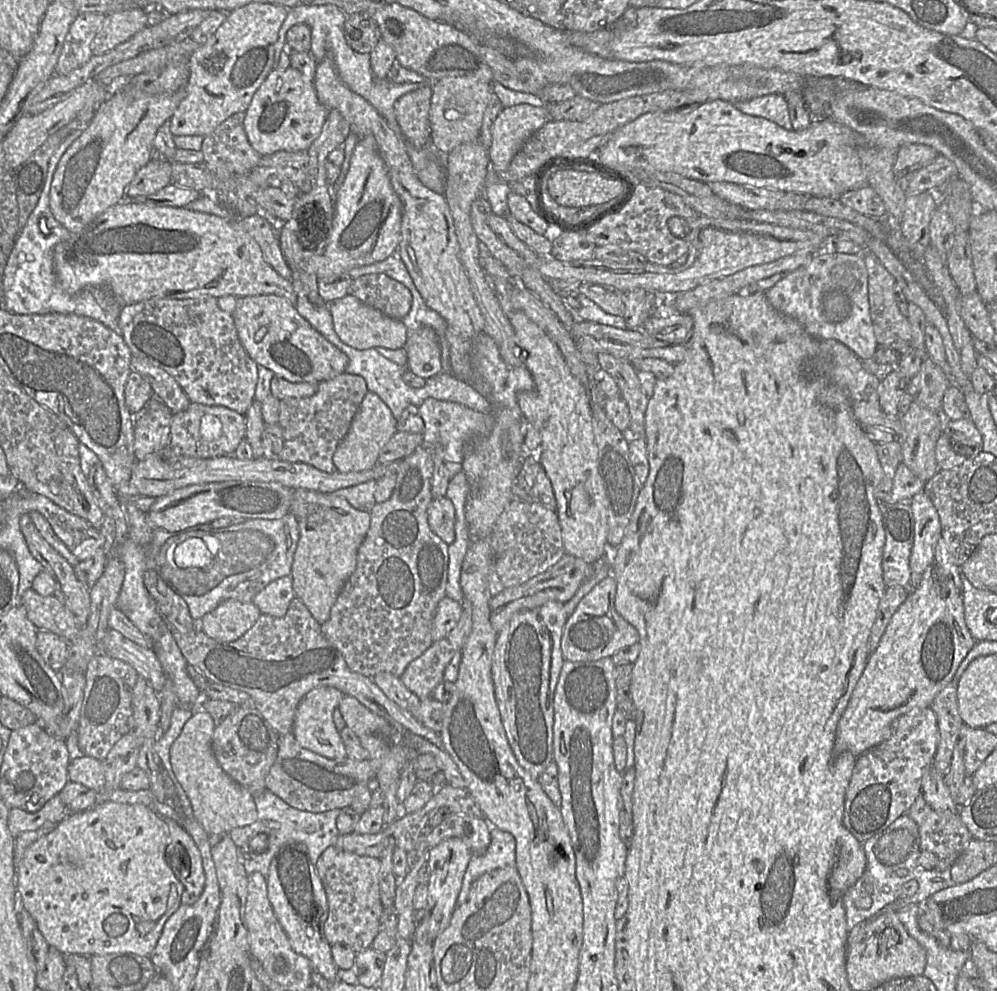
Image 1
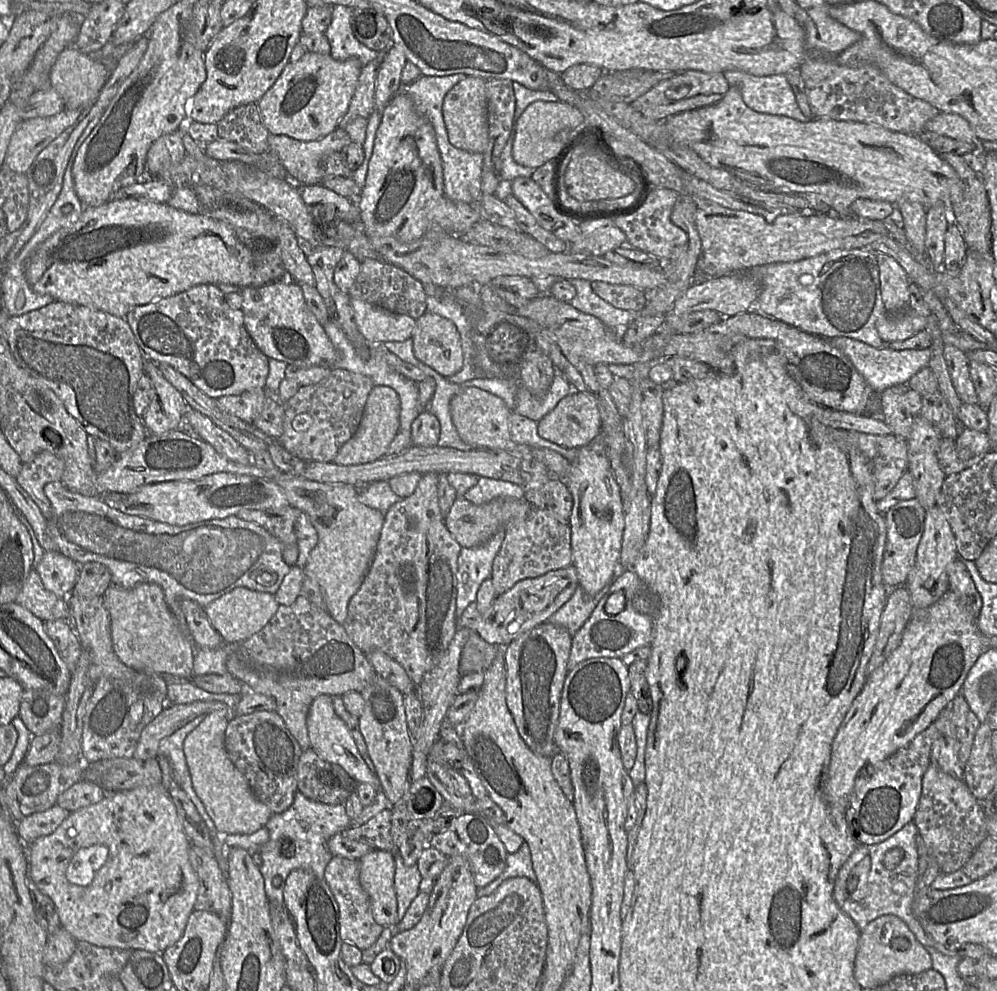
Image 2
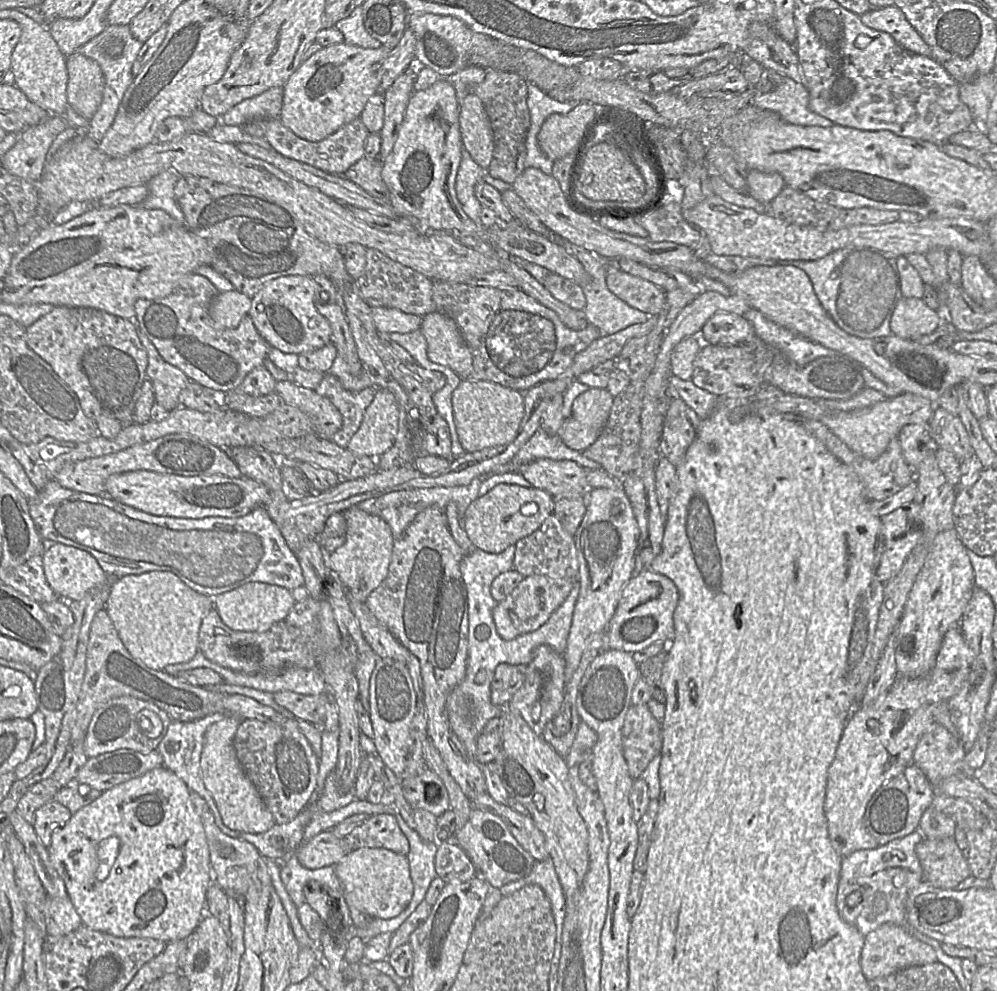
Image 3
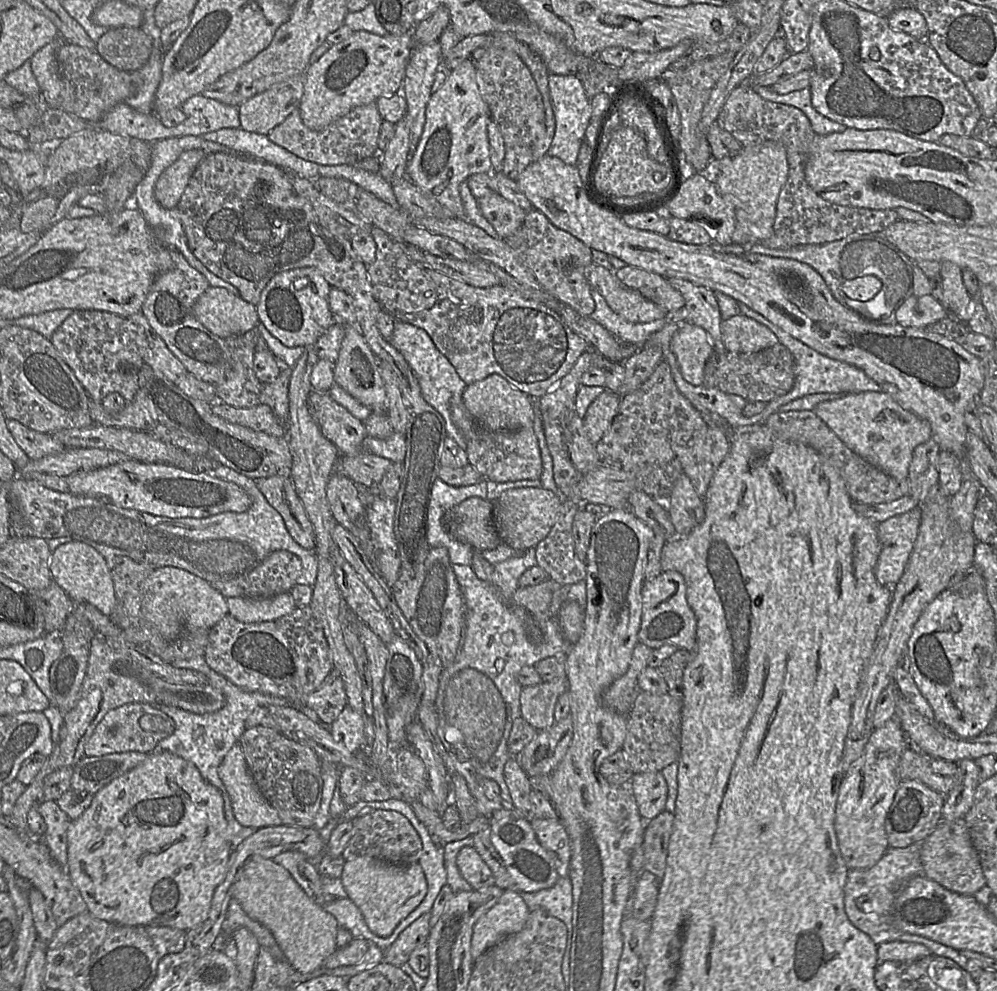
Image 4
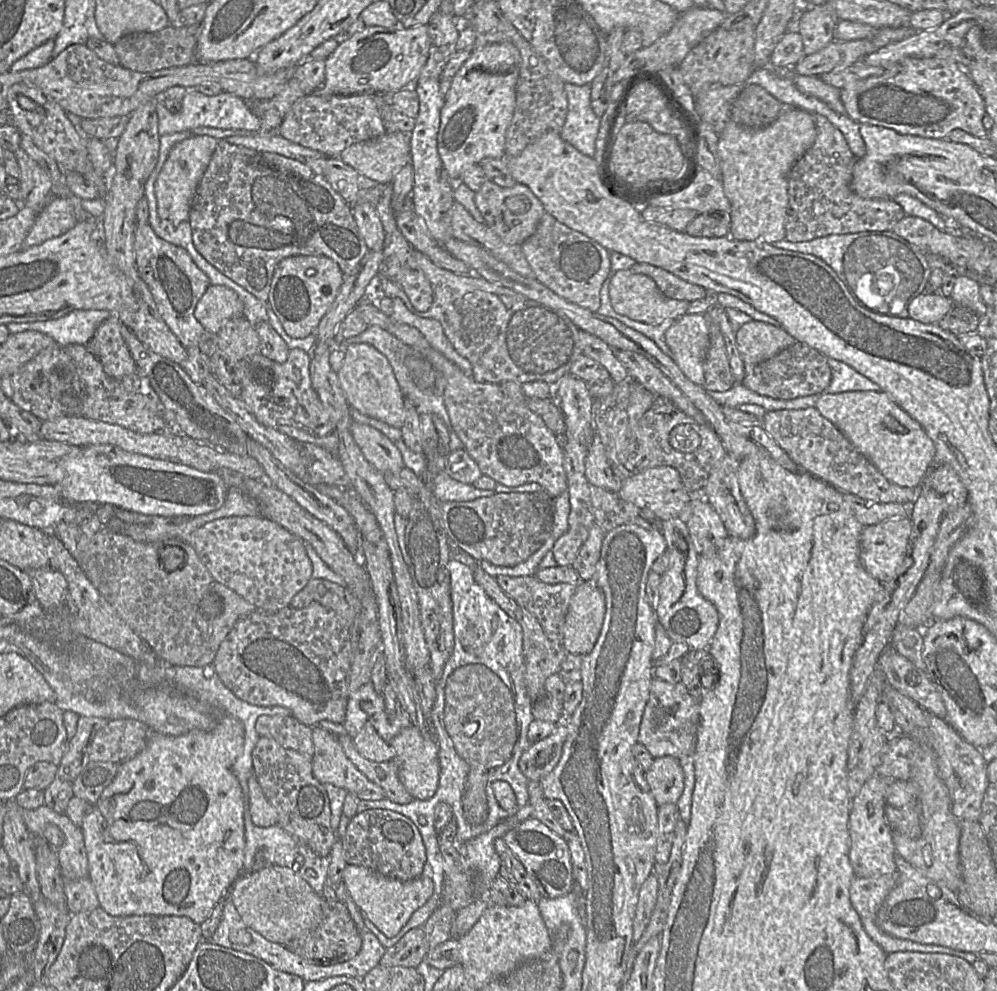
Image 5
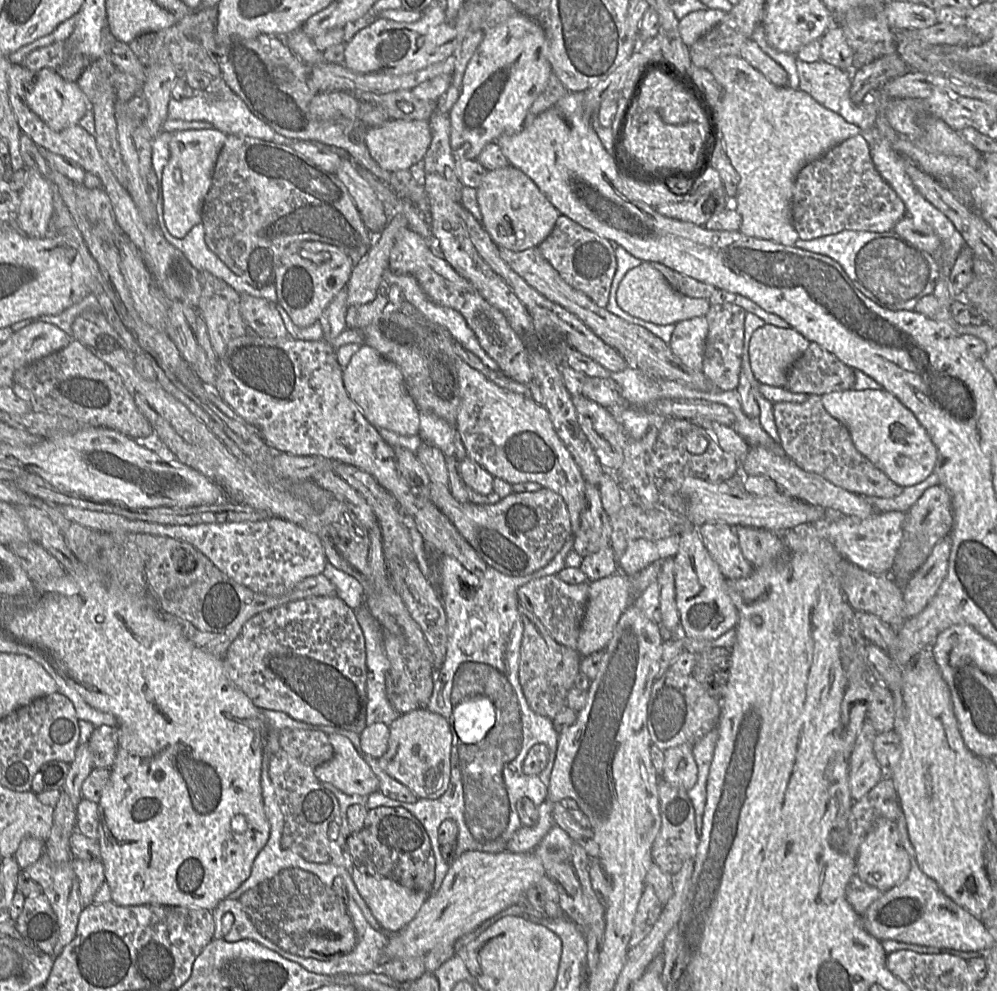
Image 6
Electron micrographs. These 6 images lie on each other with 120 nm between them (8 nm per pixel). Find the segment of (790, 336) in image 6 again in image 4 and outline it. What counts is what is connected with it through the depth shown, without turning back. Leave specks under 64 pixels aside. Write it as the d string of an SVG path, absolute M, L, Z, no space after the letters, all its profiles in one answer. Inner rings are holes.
M742 314L722 320L721 339L728 352L744 354L758 352L779 343L769 328Z

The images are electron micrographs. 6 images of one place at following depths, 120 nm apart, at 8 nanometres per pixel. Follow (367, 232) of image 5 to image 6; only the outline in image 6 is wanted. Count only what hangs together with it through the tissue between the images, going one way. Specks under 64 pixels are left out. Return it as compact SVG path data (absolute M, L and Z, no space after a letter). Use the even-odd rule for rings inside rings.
M348 156L341 159L336 174L347 187L368 231L373 235L380 234L388 219L375 190L358 173Z

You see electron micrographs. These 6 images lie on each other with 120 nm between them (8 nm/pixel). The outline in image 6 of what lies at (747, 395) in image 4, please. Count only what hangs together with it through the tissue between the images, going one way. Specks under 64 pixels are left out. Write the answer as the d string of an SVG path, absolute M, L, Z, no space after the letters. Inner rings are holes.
M811 342L790 368L784 388L793 393L822 396L852 389L854 382L854 369L819 344Z

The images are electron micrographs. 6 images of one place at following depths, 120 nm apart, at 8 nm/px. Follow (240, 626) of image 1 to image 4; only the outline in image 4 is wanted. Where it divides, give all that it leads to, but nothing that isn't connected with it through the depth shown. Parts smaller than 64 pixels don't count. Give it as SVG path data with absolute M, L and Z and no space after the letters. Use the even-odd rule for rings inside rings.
M290 593L269 598L227 598L228 615L242 623L259 623L277 620L295 611Z

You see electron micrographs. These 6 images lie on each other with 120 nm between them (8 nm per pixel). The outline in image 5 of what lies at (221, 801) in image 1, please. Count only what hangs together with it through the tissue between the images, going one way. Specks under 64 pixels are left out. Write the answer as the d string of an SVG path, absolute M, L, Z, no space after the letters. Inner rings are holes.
M255 774L247 778L247 811L256 826L278 824L277 811L263 792Z

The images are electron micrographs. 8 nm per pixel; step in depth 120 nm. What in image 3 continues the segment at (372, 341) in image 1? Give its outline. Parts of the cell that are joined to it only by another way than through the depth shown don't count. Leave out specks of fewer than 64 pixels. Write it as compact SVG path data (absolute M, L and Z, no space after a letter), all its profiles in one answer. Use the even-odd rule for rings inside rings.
M372 307L374 325L379 333L409 333L420 329L421 318L395 308Z

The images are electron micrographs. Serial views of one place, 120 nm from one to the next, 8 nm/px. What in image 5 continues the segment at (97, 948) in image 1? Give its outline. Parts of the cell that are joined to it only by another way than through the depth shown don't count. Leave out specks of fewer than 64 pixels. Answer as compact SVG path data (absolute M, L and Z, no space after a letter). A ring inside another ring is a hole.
M231 716L223 717L220 722L212 730L194 730L187 734L180 736L171 736L161 734L156 731L152 731L150 737L147 741L145 748L137 753L133 758L128 759L121 763L118 773L113 779L113 781L103 790L99 800L94 804L94 808L85 816L81 830L84 835L85 848L87 851L88 864L89 864L89 875L88 878L91 880L97 898L99 901L99 906L104 909L108 914L114 916L130 916L130 915L173 915L173 916L187 916L194 922L200 924L205 921L211 914L214 906L226 895L230 898L230 891L233 884L236 880L243 875L244 872L244 861L245 861L245 823L244 823L244 814L245 814L245 796L243 793L242 785L233 771L233 766L242 754L244 750L245 743L245 729L241 721L237 720Z

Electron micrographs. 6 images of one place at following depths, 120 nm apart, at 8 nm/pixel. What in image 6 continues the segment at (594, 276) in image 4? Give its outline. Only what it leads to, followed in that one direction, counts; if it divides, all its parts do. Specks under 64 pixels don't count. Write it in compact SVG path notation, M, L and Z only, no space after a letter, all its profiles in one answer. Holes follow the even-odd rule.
M647 261L626 272L618 286L616 301L631 316L658 325L676 324L693 317L706 316L711 306L706 298L692 298L676 292Z

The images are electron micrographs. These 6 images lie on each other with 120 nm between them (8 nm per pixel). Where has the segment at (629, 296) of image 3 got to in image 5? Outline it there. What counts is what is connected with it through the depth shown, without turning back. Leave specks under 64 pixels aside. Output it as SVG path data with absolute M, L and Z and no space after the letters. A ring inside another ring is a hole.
M636 263L630 267L634 273L652 278L661 293L671 299L694 302L704 298L708 291L696 284L689 283L662 268L647 263Z

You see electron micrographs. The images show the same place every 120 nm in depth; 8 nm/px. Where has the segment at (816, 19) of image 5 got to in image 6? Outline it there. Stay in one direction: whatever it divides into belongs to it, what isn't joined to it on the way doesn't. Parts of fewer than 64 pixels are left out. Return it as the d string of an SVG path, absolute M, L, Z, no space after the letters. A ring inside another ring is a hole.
M834 23L820 38L820 60L853 73L854 51L849 46L840 23Z

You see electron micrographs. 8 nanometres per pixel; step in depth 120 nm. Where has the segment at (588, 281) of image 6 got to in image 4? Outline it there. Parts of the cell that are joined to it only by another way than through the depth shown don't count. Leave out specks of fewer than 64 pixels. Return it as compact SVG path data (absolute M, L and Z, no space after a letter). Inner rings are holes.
M536 209L527 213L521 227L505 242L520 261L533 273L541 287L583 316L590 316L595 310L584 270L592 263L592 249L572 234L555 227L548 218Z

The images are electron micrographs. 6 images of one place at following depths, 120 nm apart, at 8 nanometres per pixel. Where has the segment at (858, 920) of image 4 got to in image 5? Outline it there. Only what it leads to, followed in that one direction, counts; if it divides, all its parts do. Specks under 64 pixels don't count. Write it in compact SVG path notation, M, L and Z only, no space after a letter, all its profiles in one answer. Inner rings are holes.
M897 872L883 874L877 877L859 877L854 874L853 879L851 881L851 885L850 885L850 890L849 890L850 902L852 904L852 907L858 913L860 922L863 928L865 929L865 931L867 932L867 934L887 954L892 952L899 952L899 951L951 954L966 960L970 964L974 963L975 960L978 958L978 954L954 950L954 949L947 948L944 946L939 946L939 945L923 944L923 943L919 943L919 942L915 942L907 939L894 937L890 934L885 933L878 927L878 925L876 924L877 911L879 910L886 896L897 884L897 881L898 881Z

